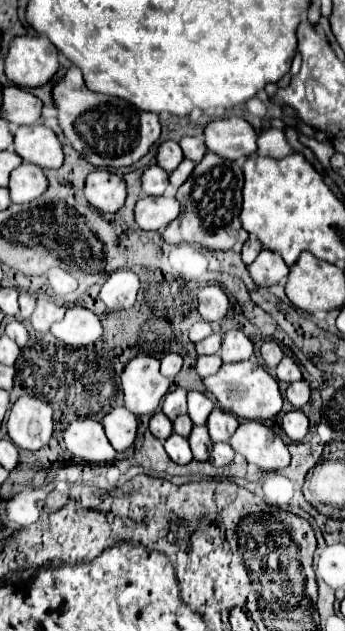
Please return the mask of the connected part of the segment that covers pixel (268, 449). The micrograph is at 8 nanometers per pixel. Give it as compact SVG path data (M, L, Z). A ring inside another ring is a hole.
M242 421L228 443L248 463L256 463L264 471L284 469L290 463L290 453L286 461L288 447L282 443L282 439L270 427L258 421Z

